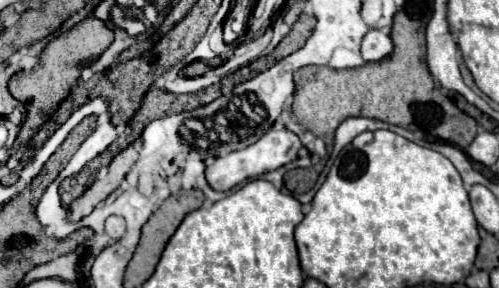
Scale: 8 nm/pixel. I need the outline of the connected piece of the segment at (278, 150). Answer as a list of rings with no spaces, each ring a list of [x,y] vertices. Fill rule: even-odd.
[[[281,128],[281,130],[269,130],[267,134],[263,134],[255,144],[243,148],[243,150],[237,150],[237,152],[229,152],[227,156],[219,156],[215,158],[215,162],[211,166],[207,166],[205,170],[205,178],[209,182],[209,186],[213,190],[219,190],[219,192],[227,192],[231,188],[235,188],[237,184],[249,180],[249,178],[255,178],[255,176],[261,176],[265,172],[271,172],[271,170],[277,170],[281,166],[285,166],[289,162],[287,158],[287,152],[293,144],[293,138],[295,134]]]

